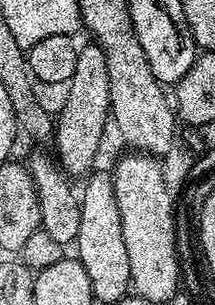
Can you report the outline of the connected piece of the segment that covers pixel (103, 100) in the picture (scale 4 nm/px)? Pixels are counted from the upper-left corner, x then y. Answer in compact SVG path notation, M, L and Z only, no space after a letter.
M88 42L85 48L84 45L77 47L76 53L78 62L66 85L68 93L60 108L60 117L57 115L54 120L54 145L56 144L56 152L60 155L59 167L73 177L83 177L93 167L91 164L100 152L104 127L109 127L110 124L110 74L106 66L106 54L102 54L99 44Z

